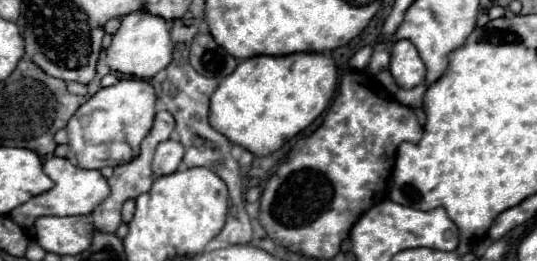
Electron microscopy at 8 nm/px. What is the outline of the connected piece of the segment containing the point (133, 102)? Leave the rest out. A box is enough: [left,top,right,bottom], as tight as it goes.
[67,79,155,169]

